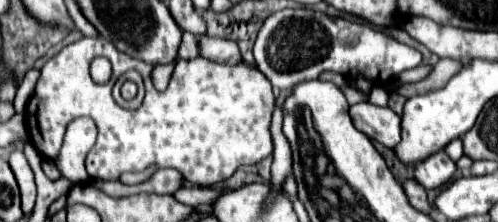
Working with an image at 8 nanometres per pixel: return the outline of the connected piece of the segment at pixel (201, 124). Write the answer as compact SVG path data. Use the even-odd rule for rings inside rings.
M102 36L82 38L66 46L42 66L42 74L38 78L38 84L25 111L28 132L34 148L42 154L42 158L48 158L48 160L56 158L68 124L78 116L90 116L98 126L98 140L96 140L96 146L88 152L86 170L96 180L118 180L120 174L124 172L142 172L150 164L158 164L160 168L180 170L182 176L196 186L212 186L230 178L238 166L258 164L260 160L270 156L270 148L272 148L270 123L276 100L271 83L264 74L260 74L258 68L246 66L242 62L236 66L230 66L230 64L218 64L206 58L180 59L174 68L170 88L166 88L164 92L158 92L152 86L150 72L152 72L150 64L122 54L112 42L108 42ZM96 56L106 56L112 62L112 70L114 70L112 76L122 76L126 70L138 70L142 74L146 96L138 110L124 110L114 102L110 94L112 80L106 84L96 84L90 78L88 66Z

